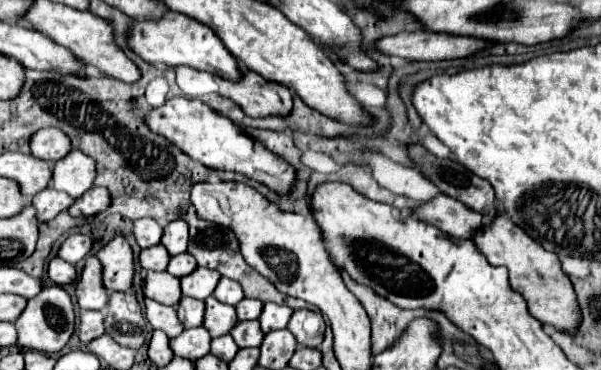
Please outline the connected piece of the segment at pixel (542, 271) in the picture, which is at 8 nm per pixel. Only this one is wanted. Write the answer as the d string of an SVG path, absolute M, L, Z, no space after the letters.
M497 213L491 225L485 225L475 233L473 243L487 257L491 265L503 265L509 269L509 285L517 291L529 307L529 313L543 325L555 327L559 333L573 333L581 325L581 309L573 283L561 269L561 261L555 253L545 251L535 239L529 239L521 227L511 223L505 213Z

